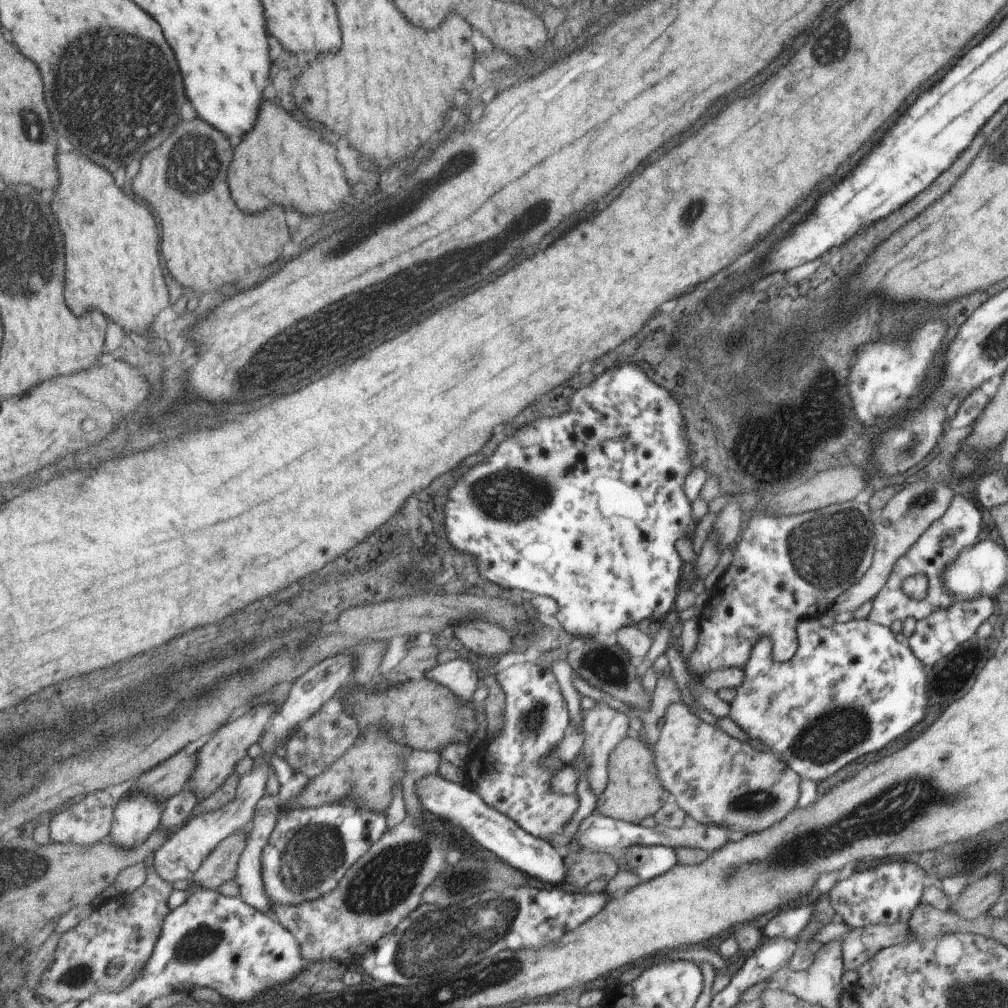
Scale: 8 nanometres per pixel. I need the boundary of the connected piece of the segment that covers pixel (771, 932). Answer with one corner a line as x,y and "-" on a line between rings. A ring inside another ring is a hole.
806,900
804,904
798,904
796,907
788,907
788,910
782,910
780,914
776,914
774,918
770,916
762,934
766,935
768,939
771,938
789,938
796,939
802,929
808,924
815,906
810,900

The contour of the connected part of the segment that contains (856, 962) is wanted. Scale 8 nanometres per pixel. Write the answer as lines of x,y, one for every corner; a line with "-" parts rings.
906,923
893,925
870,925
861,929
851,929
843,943
843,969
856,970
871,956
884,947
897,945
909,940
909,929

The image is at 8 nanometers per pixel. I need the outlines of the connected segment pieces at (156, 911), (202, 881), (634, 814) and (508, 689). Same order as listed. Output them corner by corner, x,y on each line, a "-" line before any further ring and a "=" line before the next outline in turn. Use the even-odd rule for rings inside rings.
156,854
152,855
146,864
148,876
146,882
135,892
114,896
112,900
96,908
93,913
78,926
70,929
60,939
55,952
55,961
48,968
40,986
37,988
41,1000
54,1001
58,1006
68,1001
82,1004
98,993
113,993
126,990
142,973
148,962
151,961
159,940
163,936
164,925
173,911
171,896
176,892
174,883
166,880
157,869
=
250,825
241,829
224,840
210,858
206,859
192,880
204,889
217,889
223,884
234,881
242,855
247,849
246,844
252,827
=
635,733
626,735
616,746
616,752
610,754
607,772
607,782
611,782
611,784
603,794
600,807
607,816
611,816
613,819
627,820
629,823
635,824
648,822
648,818
655,818
656,813
663,806
673,801
672,793
664,786
659,764
656,762
656,749
652,749
644,736
638,736
-
620,778
626,782
620,782
620,786
616,790
614,780
618,784
-
630,782
634,782
632,788
628,786
=
522,662
514,664
496,675
499,685
505,690
505,723
503,731
493,741
489,741
485,759
476,757
468,761
465,768
467,786
476,791
481,799
518,823
532,836
546,838
558,834
574,816
578,808
577,794
558,796
551,791
550,781
556,771
549,771
541,760
560,742
562,734
570,726
568,708
560,694
560,688
550,669
542,670
541,664

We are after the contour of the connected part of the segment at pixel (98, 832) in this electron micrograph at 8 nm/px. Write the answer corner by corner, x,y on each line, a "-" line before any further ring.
102,790
87,795
81,803
59,811
50,824
54,842
67,845
98,845
110,835
119,802

